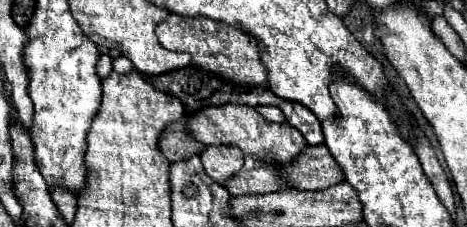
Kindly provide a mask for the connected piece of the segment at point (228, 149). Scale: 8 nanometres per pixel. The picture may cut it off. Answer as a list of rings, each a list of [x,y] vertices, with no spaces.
[[[231,145],[207,147],[201,153],[201,161],[203,161],[205,173],[219,185],[225,185],[231,177],[235,177],[241,171],[243,151],[239,147],[231,147]]]

